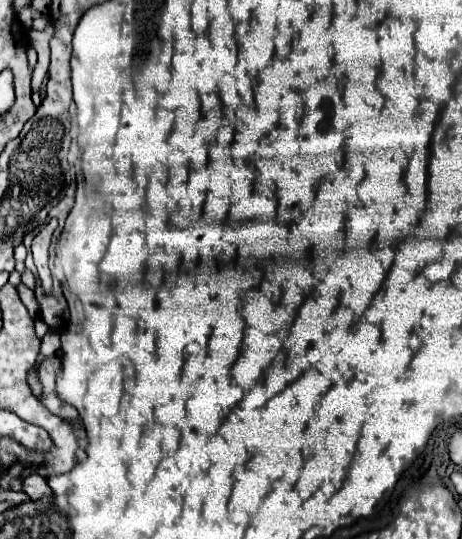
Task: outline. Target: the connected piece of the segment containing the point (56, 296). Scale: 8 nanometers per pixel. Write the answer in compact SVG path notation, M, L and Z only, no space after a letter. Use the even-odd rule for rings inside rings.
M35 229L35 230L33 230L32 232L27 233L27 234L25 235L24 239L23 239L23 244L25 245L25 247L26 247L27 250L28 250L28 254L27 254L27 257L26 257L26 259L25 259L25 266L26 266L26 268L28 268L28 269L32 269L32 272L33 272L34 275L37 277L37 279L36 279L37 283L36 283L36 288L35 288L35 297L37 297L37 303L39 303L39 309L41 309L41 319L43 319L43 321L45 321L45 323L47 323L47 325L49 325L49 329L51 329L51 331L57 331L57 325L59 325L59 333L61 333L61 329L63 329L63 327L65 327L65 309L67 309L67 301L65 301L65 297L63 297L63 293L61 293L61 285L59 285L59 281L57 281L57 279L55 279L55 283L53 283L53 291L51 291L51 297L47 297L47 295L45 295L45 291L43 291L43 289L41 289L41 282L40 282L40 280L39 280L39 278L38 278L38 276L37 276L36 267L35 267L35 265L34 265L33 257L32 257L32 254L31 254L31 251L30 251L32 239L33 239L33 237L35 237L35 235L36 235L37 233L38 233L38 232L36 232L36 229Z

